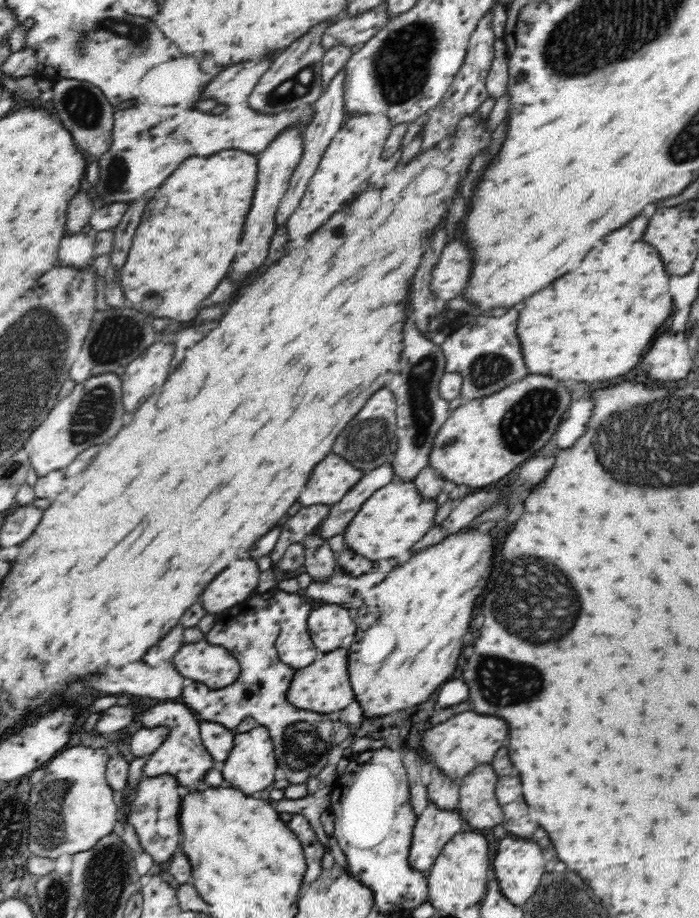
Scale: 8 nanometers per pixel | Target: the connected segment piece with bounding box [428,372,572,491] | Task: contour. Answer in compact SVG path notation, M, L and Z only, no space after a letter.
M528 373L528 376L514 381L502 390L479 399L466 401L463 405L451 411L448 420L442 424L434 440L434 448L428 462L438 475L457 485L466 484L470 491L482 489L492 482L498 482L506 474L510 474L524 460L532 458L540 448L548 444L548 440L558 430L564 412L568 410L572 396L570 390L562 386L564 382L554 380L543 374Z

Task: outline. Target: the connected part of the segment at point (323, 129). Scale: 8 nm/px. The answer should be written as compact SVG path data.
M343 67L330 81L326 90L322 93L322 96L314 103L314 116L310 120L310 124L306 127L303 135L303 151L292 173L286 194L282 197L280 206L278 206L278 212L276 212L276 224L277 230L279 225L286 224L291 214L298 208L308 184L310 178L316 172L318 165L320 164L324 151L330 144L330 141L336 133L340 130L342 122L344 122L344 78L346 78L346 69Z

